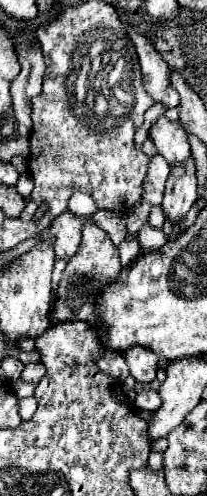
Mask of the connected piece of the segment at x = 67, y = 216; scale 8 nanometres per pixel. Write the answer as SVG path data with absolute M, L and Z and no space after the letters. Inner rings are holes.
M69 211L61 213L55 219L55 225L49 229L49 239L53 237L51 243L55 243L55 253L57 257L69 259L81 241L81 227L87 219L83 217L73 217Z

